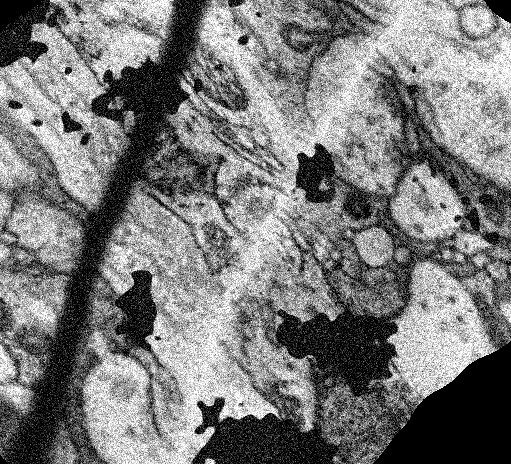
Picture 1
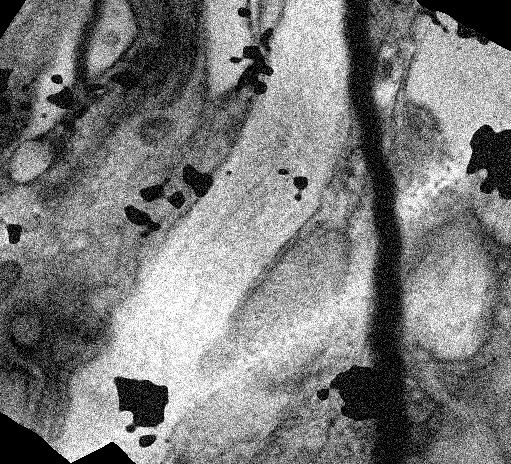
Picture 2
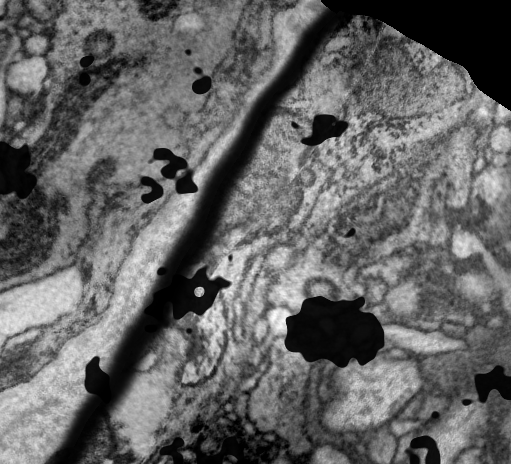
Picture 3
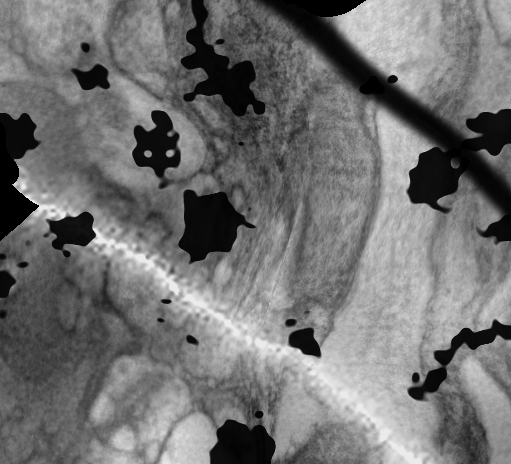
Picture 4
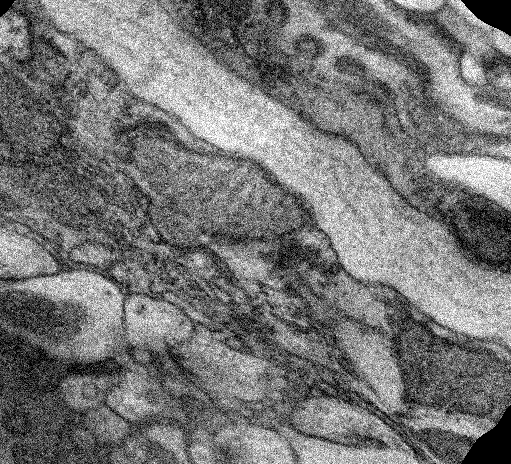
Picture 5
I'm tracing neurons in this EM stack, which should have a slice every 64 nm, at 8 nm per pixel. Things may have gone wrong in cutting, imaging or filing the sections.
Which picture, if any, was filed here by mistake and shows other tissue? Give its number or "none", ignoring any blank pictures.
none

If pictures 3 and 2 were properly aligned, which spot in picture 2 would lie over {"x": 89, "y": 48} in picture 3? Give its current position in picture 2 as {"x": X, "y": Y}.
{"x": 24, "y": 216}

